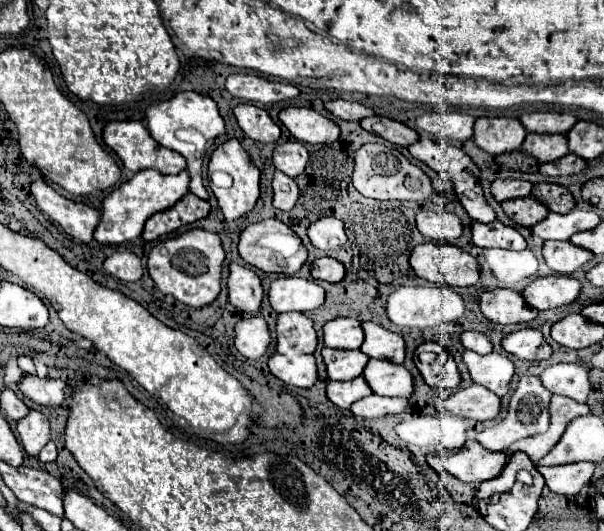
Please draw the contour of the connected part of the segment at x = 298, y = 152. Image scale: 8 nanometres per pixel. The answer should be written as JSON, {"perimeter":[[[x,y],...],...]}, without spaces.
{"perimeter":[[[299,141],[279,143],[273,151],[273,165],[289,177],[301,175],[305,171],[307,159],[309,159],[309,153],[307,153],[305,145]]]}

